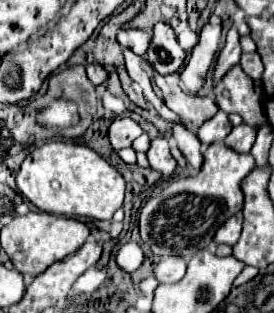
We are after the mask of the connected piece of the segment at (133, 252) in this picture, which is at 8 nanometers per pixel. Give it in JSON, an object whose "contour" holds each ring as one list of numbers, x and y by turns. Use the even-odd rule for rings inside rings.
{"contour":[[132,240,126,242,126,244,122,244,120,250,118,250,118,254,116,254,118,266,120,266,122,270,126,270,126,272,138,270,140,264,142,264,142,260,144,260,142,248,140,248,136,242,132,242]]}

